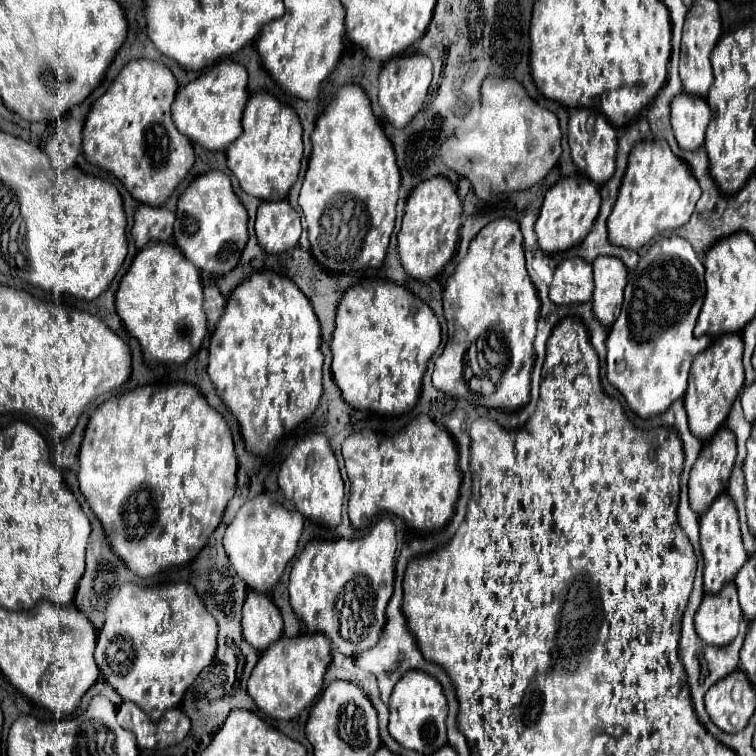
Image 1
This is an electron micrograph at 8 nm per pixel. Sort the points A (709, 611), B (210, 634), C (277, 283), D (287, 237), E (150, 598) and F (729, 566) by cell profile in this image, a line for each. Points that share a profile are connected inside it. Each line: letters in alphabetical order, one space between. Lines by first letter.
A
B E
C
D
F

